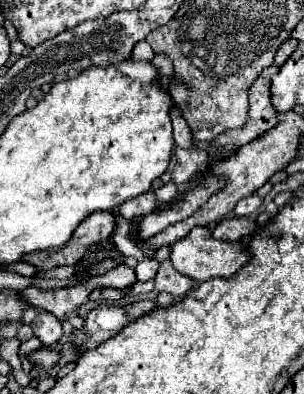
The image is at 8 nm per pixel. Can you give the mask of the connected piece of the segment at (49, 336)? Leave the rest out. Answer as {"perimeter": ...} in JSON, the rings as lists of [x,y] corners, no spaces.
{"perimeter":[[[39,313],[33,321],[31,321],[31,329],[35,333],[35,337],[47,347],[57,343],[63,337],[63,329],[61,329],[61,321],[51,315],[51,313]]]}

